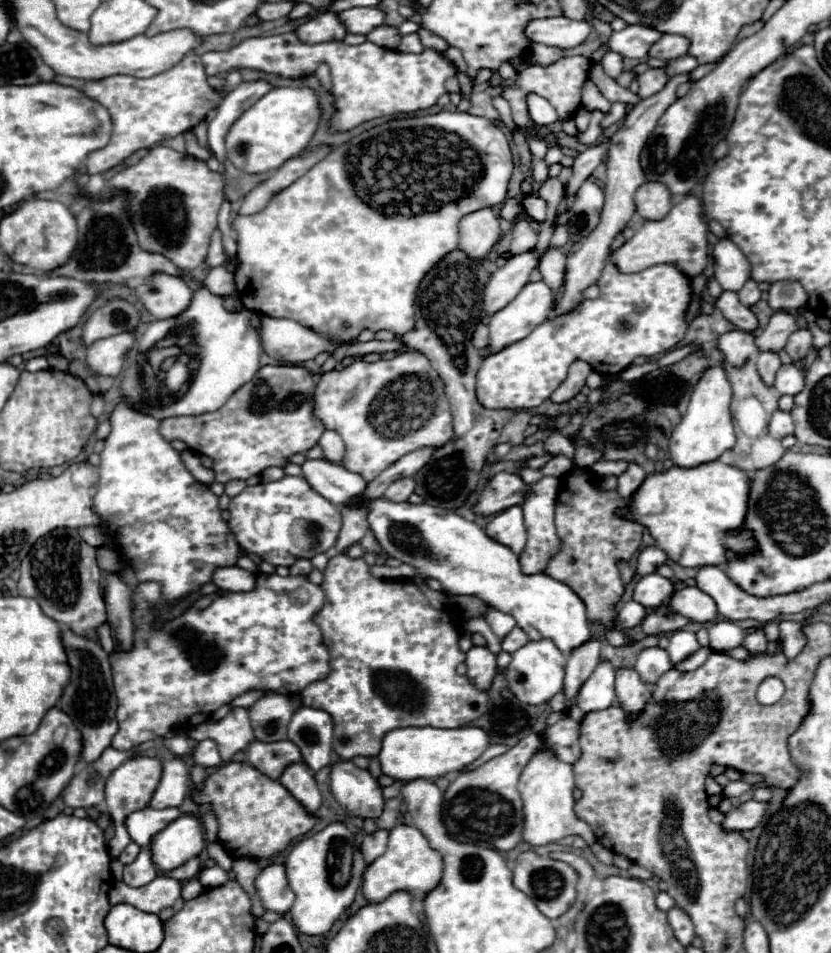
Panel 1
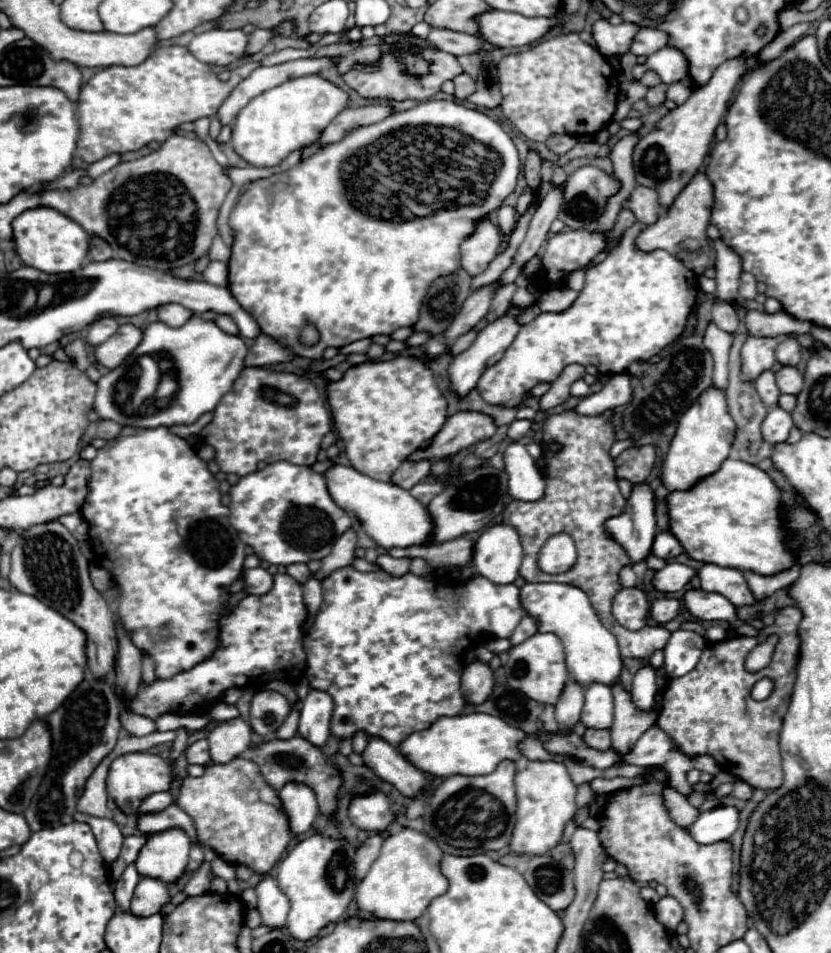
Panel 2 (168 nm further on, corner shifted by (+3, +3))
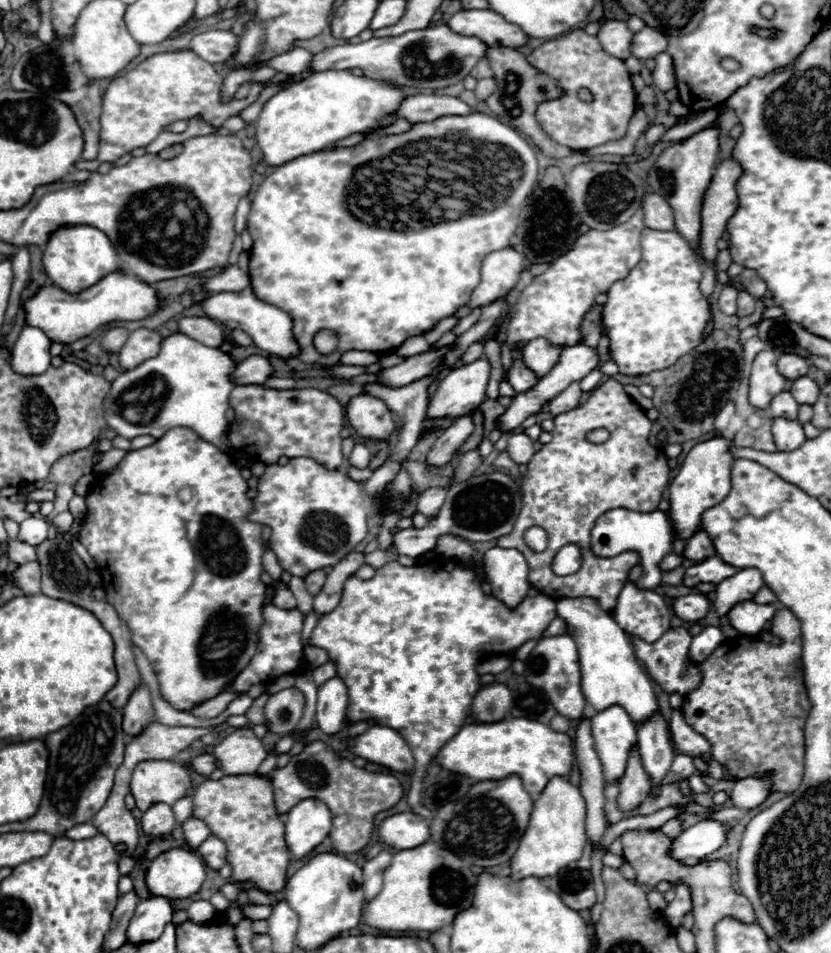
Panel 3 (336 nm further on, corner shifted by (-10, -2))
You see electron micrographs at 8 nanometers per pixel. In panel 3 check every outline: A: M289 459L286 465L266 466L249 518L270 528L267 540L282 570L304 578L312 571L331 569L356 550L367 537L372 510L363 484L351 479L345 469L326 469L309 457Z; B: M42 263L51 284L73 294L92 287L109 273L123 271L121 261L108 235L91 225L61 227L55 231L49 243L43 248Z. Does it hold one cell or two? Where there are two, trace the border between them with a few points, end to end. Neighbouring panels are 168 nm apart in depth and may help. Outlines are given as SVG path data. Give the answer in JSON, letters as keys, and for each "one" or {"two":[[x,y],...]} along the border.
{"A":"one","B":"one"}

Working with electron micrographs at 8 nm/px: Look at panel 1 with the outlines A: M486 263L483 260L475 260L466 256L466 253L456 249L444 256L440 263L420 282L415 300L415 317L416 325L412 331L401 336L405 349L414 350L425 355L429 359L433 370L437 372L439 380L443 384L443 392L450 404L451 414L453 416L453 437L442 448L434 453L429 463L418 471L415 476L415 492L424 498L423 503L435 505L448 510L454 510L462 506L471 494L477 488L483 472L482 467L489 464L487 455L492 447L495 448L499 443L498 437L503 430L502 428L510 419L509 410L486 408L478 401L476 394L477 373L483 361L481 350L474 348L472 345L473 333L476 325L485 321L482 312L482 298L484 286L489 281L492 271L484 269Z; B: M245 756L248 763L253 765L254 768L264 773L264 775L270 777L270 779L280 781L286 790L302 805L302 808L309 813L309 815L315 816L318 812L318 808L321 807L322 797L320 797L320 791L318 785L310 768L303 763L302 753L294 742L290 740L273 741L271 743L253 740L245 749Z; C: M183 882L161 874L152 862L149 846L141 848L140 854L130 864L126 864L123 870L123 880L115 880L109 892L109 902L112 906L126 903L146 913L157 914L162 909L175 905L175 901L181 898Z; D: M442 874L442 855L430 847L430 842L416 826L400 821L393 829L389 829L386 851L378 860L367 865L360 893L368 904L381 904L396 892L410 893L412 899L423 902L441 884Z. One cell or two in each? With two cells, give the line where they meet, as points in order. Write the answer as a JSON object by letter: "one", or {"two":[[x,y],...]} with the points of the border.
{"A":"one","B":{"two":[[302,762],[290,764],[278,779]]},"C":{"two":[[160,873],[150,882],[140,887],[131,887],[122,880]]},"D":"one"}

